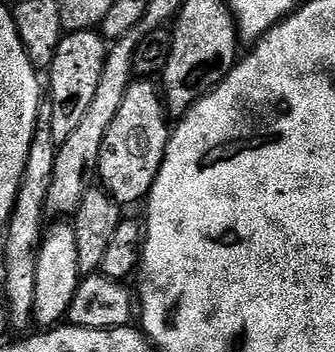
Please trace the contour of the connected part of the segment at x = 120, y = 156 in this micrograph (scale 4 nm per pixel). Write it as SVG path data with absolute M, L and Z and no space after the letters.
M150 79L131 80L120 102L120 111L116 111L116 119L112 119L112 127L108 127L108 135L102 140L96 170L96 177L102 180L101 188L119 205L129 207L137 201L145 202L150 193L172 132L171 126L166 126L166 117L168 110L159 86Z

